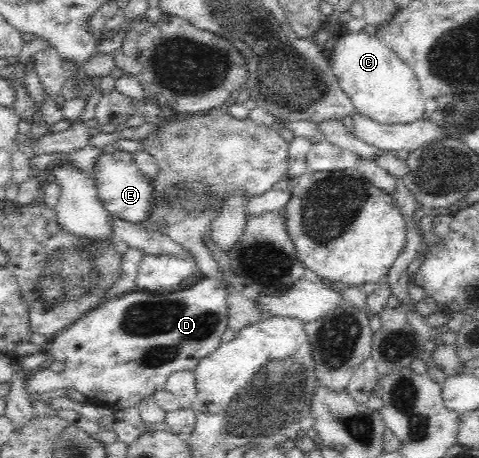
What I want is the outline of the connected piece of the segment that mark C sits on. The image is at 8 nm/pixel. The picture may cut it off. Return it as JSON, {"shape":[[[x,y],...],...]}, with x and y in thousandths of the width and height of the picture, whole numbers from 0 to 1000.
{"shape":[[[762,68],[697,76],[699,103],[691,116],[697,166],[710,192],[735,218],[745,247],[787,271],[854,271],[885,260],[887,218],[866,157],[787,76]]]}

